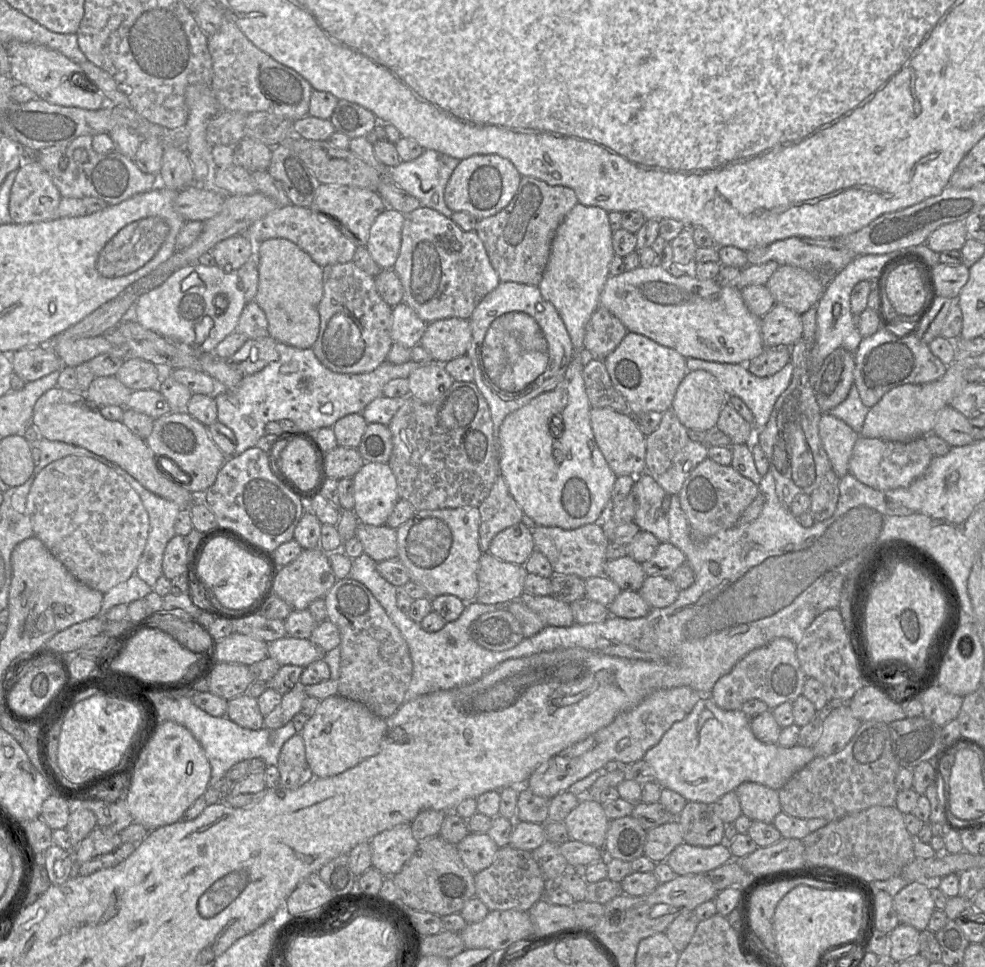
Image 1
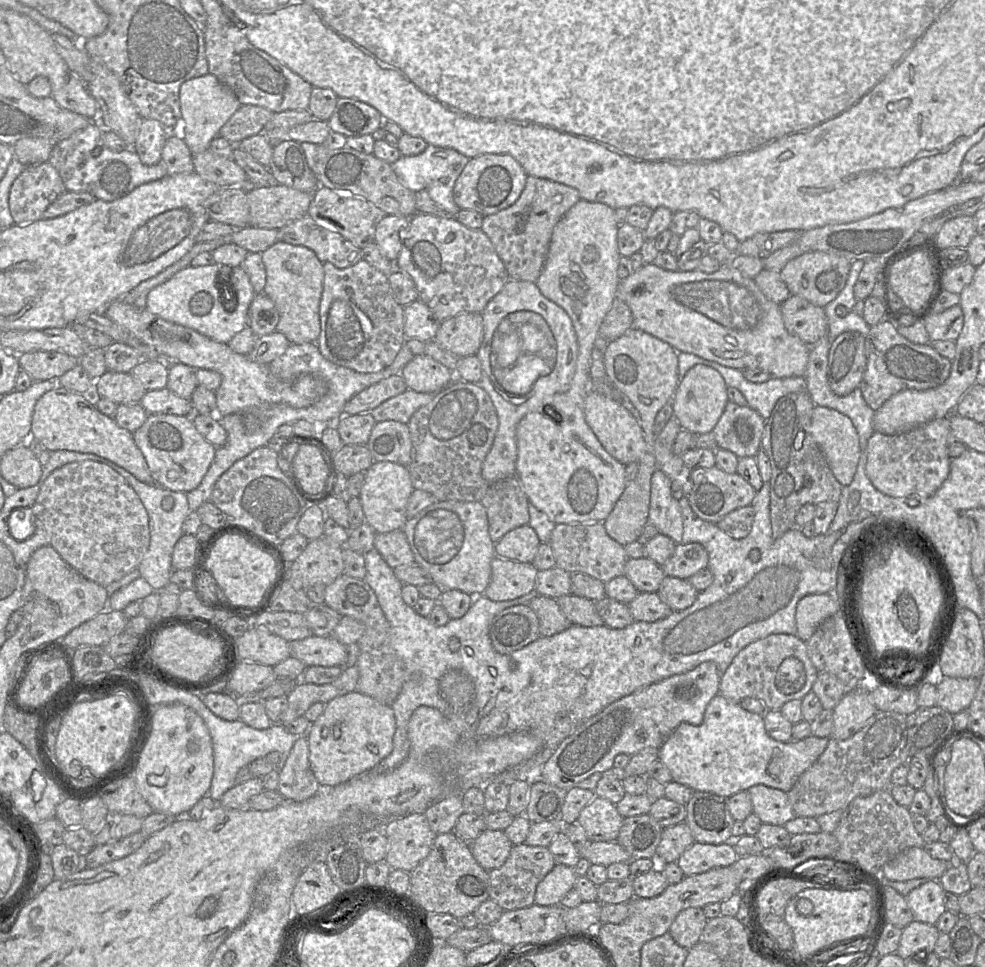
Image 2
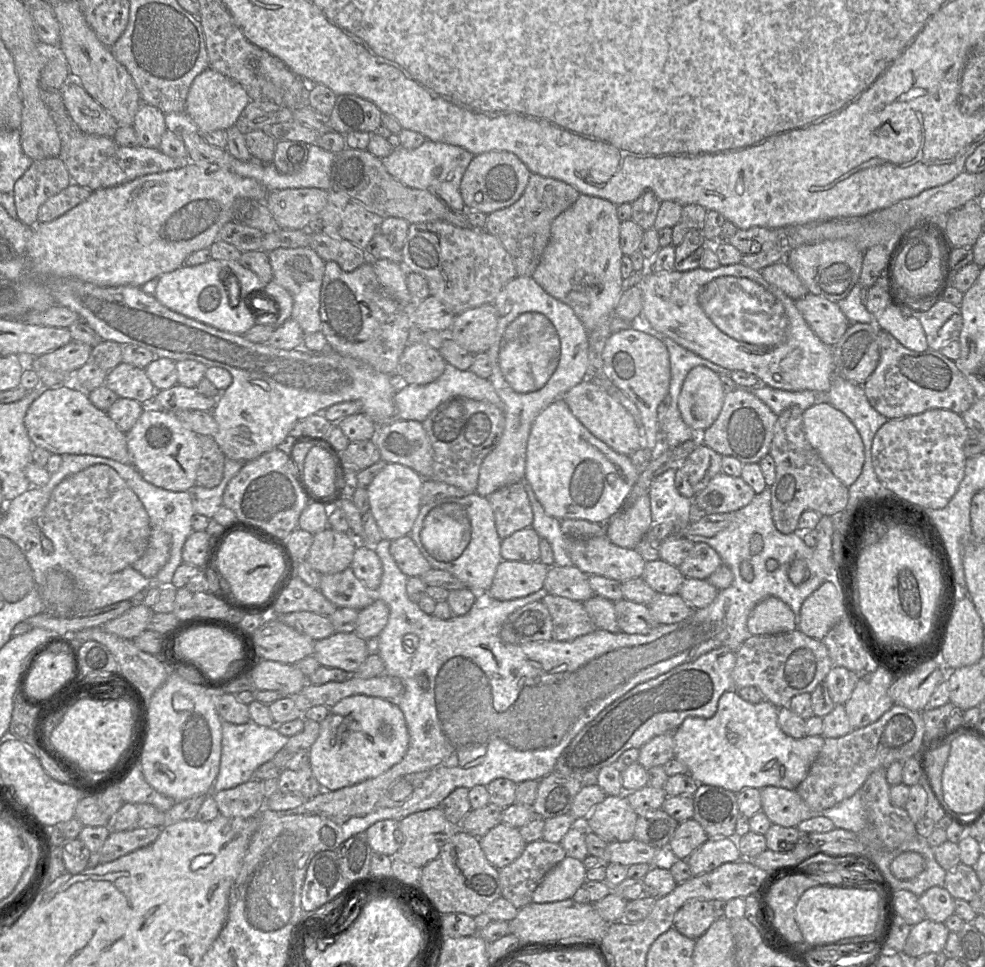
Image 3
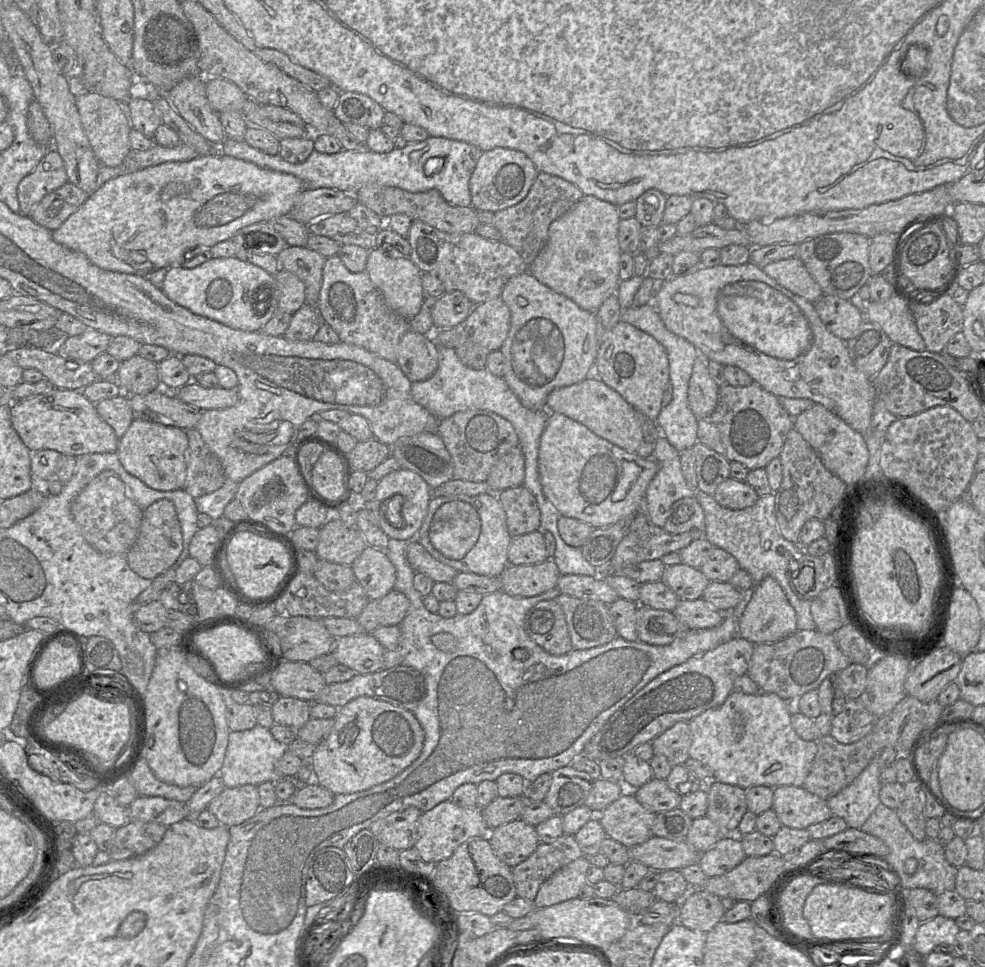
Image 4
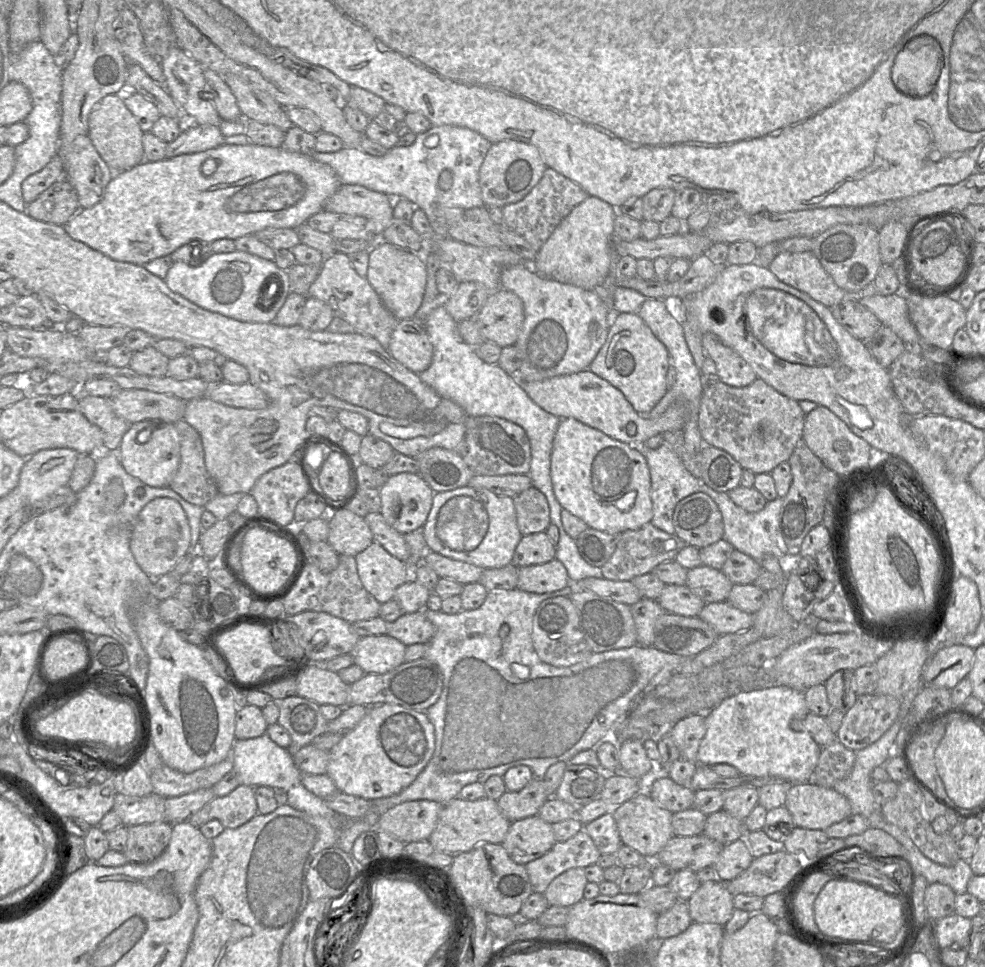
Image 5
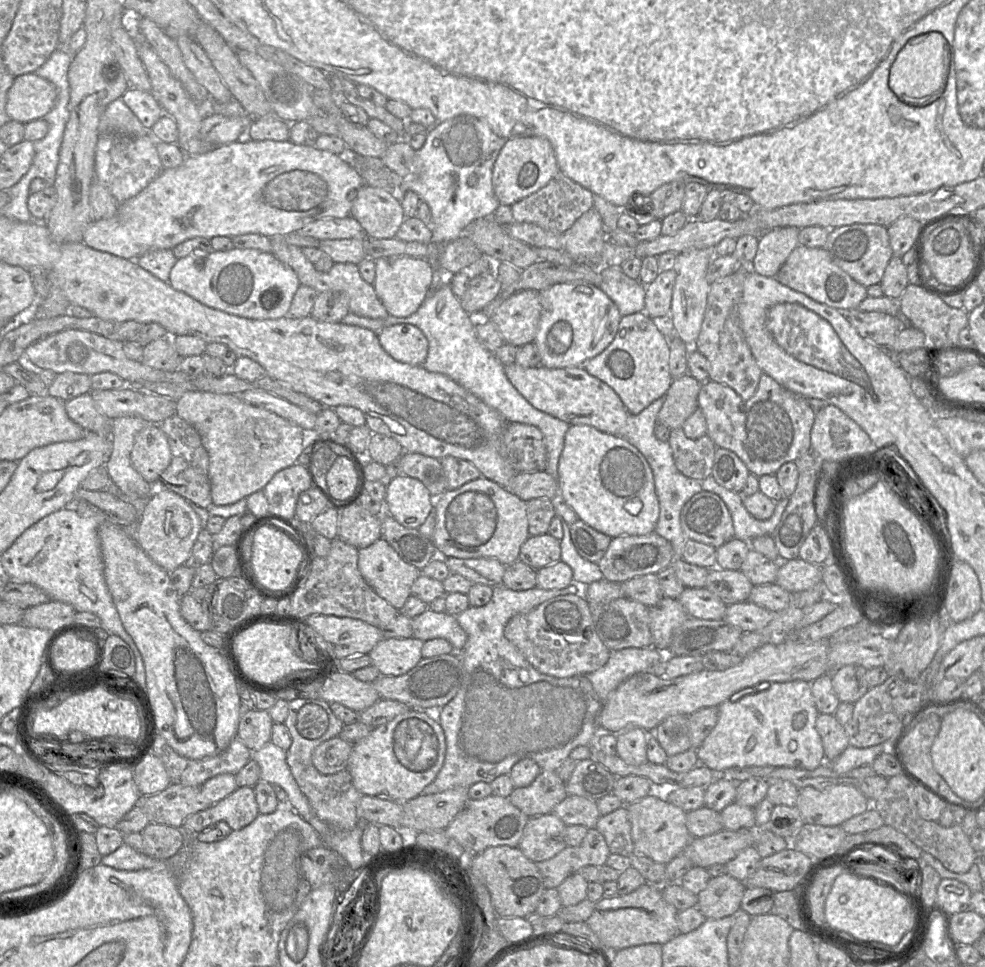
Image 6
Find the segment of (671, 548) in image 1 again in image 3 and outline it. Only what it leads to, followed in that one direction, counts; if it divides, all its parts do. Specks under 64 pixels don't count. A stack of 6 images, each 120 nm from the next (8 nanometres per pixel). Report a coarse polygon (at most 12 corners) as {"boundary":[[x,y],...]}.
{"boundary":[[697,542],[678,569],[706,580],[722,564],[711,546]]}

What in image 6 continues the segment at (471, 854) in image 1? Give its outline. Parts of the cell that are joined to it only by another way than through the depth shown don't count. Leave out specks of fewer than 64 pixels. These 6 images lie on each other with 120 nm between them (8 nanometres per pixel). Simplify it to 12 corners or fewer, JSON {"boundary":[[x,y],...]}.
{"boundary":[[553,813],[529,817],[517,847],[534,863],[567,846]]}

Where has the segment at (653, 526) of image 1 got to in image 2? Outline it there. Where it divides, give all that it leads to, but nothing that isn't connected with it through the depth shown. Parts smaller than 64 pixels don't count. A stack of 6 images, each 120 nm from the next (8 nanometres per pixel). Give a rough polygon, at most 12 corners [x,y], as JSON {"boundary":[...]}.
{"boundary":[[661,470],[651,477],[648,524],[680,544],[683,517]]}

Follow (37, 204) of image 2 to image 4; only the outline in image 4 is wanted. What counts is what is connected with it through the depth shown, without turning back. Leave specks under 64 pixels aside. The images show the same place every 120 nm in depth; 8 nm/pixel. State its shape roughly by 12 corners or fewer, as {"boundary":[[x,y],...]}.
{"boundary":[[50,148],[17,188],[20,213],[68,182],[64,161]]}

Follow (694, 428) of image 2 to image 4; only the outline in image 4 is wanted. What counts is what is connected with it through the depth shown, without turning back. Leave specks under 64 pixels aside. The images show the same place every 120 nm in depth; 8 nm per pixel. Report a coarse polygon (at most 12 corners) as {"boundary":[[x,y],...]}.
{"boundary":[[699,355],[693,365],[688,403],[698,419],[716,408],[720,387]]}

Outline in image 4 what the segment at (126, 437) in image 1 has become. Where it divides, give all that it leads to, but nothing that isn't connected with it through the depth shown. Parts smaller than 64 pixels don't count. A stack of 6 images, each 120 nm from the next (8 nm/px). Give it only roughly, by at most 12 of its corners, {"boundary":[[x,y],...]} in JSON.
{"boundary":[[52,388],[10,405],[31,451],[116,452],[82,391]]}

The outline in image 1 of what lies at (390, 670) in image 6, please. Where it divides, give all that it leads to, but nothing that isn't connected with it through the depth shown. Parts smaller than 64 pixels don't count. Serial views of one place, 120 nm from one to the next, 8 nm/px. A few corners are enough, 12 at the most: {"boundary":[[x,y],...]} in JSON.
{"boundary":[[285,636],[267,643],[268,657],[303,668],[324,659],[310,639]]}

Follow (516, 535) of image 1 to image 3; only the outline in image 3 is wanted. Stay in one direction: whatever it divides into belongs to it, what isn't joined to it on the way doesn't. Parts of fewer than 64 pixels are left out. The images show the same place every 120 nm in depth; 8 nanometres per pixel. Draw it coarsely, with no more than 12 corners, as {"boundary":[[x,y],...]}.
{"boundary":[[530,527],[501,542],[502,560],[536,562],[540,536]]}

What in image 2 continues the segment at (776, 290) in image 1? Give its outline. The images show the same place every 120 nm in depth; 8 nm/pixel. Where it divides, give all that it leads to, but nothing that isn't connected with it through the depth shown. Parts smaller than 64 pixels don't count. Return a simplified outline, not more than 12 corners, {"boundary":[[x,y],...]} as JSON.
{"boundary":[[821,251],[789,261],[792,296],[824,308],[844,288],[848,259]]}

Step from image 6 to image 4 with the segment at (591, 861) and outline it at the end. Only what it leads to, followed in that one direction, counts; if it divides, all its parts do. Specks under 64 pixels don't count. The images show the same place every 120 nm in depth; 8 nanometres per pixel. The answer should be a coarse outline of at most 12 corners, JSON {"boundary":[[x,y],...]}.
{"boundary":[[574,835],[540,843],[512,868],[534,901],[547,878],[582,856]]}

